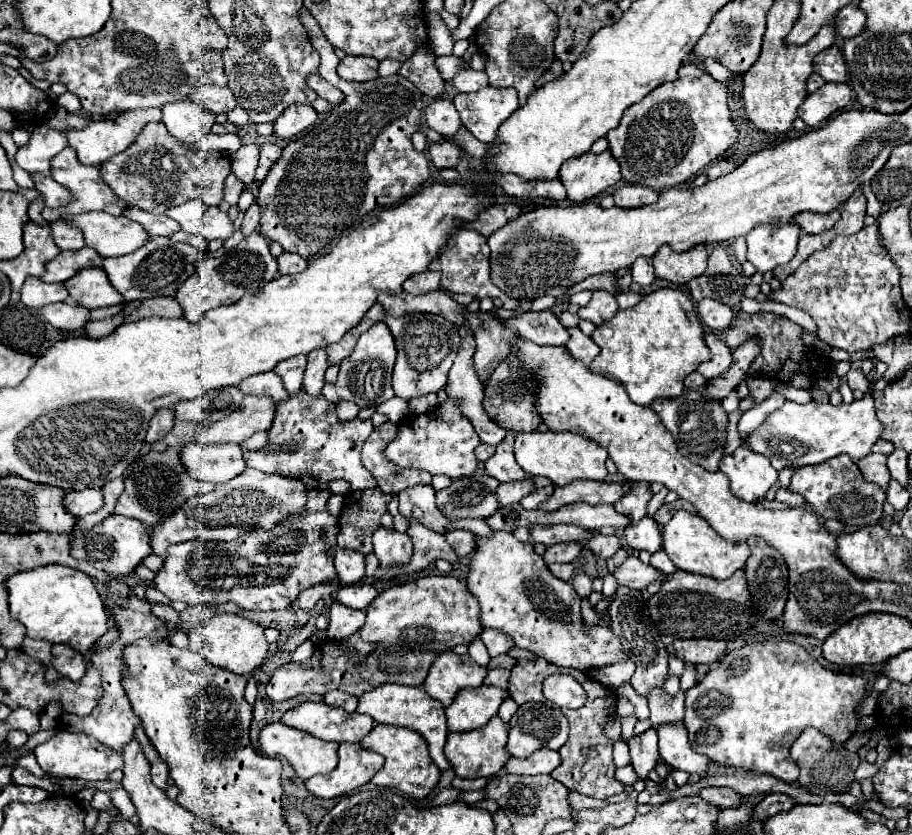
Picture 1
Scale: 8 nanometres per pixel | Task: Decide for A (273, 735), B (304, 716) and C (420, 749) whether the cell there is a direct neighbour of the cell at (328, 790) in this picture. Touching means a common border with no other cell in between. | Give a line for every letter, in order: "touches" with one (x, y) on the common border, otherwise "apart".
A: touches (332, 770)
B: touches (349, 742)
C: touches (375, 752)

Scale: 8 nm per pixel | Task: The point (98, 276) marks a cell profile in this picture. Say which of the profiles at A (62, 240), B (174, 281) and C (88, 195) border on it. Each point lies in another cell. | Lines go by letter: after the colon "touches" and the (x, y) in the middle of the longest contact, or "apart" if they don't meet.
A: apart
B: touches (111, 284)
C: apart

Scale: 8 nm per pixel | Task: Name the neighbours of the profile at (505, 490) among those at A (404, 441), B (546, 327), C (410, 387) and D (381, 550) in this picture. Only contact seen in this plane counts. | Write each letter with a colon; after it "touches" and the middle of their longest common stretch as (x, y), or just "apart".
A: apart
B: apart
C: apart
D: apart

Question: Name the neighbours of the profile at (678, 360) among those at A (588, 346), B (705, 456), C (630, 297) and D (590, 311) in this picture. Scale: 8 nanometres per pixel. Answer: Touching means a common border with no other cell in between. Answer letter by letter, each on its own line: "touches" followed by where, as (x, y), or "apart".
A: touches (599, 350)
B: touches (667, 397)
C: touches (631, 306)
D: touches (608, 320)

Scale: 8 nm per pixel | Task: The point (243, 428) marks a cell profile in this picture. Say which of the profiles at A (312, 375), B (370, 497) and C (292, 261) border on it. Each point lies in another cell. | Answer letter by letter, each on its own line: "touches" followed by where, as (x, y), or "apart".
A: apart
B: apart
C: apart

